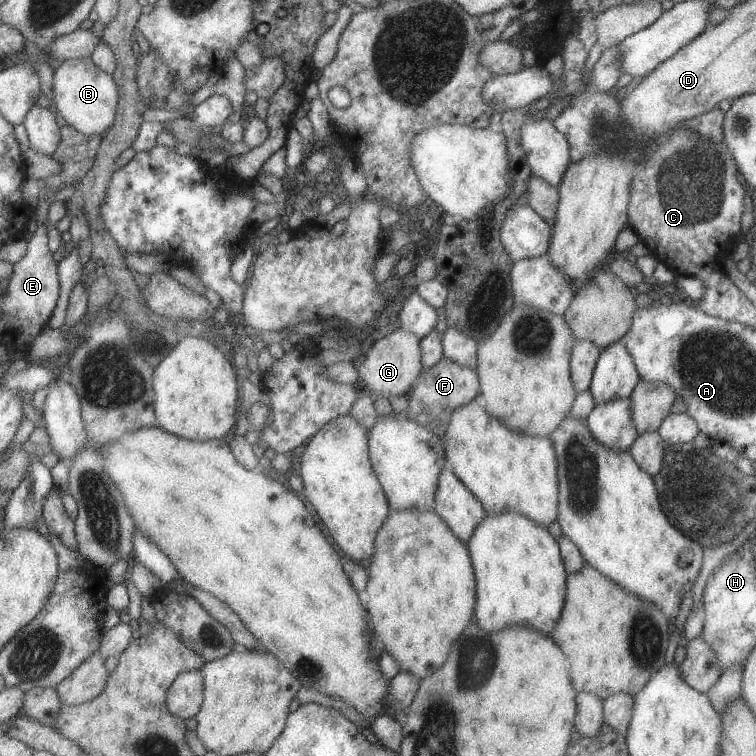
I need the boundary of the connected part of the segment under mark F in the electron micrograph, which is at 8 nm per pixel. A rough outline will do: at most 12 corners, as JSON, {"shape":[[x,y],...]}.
{"shape":[[443,356],[420,374],[406,414],[443,440],[480,398],[477,370]]}

